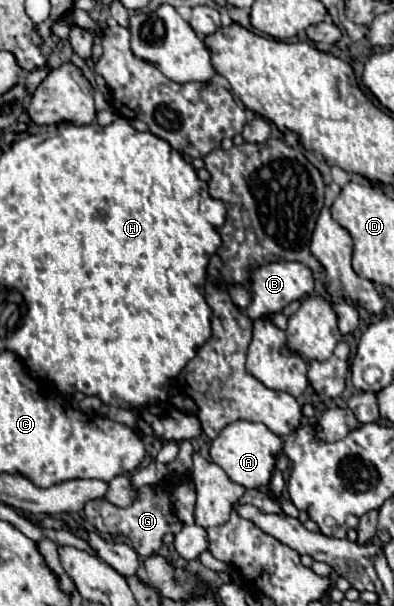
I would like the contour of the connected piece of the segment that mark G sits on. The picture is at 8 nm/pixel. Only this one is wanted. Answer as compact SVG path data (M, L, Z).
M143 486L139 490L139 498L133 502L129 508L117 508L111 506L111 502L105 500L91 500L85 506L85 518L99 530L99 532L109 532L109 534L123 534L131 540L133 550L141 558L149 558L159 552L161 548L161 538L165 534L177 534L181 530L179 518L173 514L171 504L169 504L169 490L165 486Z

